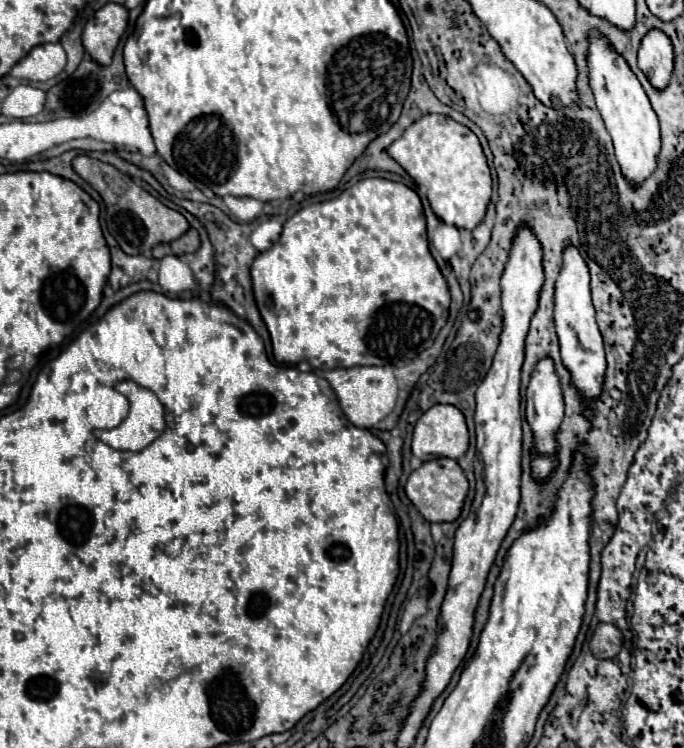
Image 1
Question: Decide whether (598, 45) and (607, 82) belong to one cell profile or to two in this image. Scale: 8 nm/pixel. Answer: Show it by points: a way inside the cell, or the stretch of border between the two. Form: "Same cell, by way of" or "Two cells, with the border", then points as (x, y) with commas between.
Same cell, by way of (609, 81)

